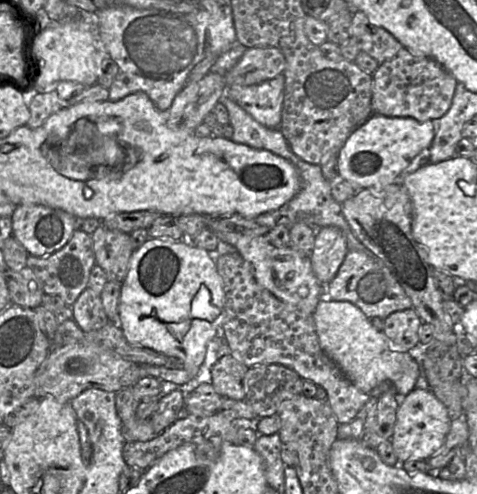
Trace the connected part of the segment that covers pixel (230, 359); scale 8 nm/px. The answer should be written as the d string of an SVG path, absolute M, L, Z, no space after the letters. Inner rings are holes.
M226 355L212 367L212 385L222 397L244 400L249 368L234 355Z

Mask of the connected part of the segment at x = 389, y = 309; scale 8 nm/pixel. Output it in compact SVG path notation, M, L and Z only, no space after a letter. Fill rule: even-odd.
M348 250L337 274L320 295L322 301L348 301L357 306L367 318L378 317L385 320L390 314L412 308L412 302L389 268L374 254Z

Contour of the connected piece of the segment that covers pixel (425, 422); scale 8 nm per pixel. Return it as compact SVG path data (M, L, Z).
M415 388L399 405L391 444L400 463L408 460L428 460L438 452L449 433L451 420L444 404L428 389Z

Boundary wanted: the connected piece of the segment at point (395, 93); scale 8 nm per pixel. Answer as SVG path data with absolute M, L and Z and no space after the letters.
M404 47L394 57L379 64L372 78L373 114L388 117L412 117L419 121L441 118L450 108L458 84L457 80L436 61L421 55L414 55Z

